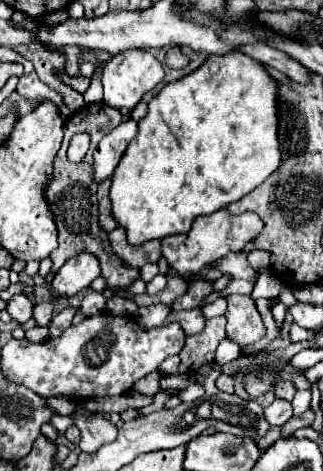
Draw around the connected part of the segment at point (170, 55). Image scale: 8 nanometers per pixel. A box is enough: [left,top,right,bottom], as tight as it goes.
[165,47,187,67]

